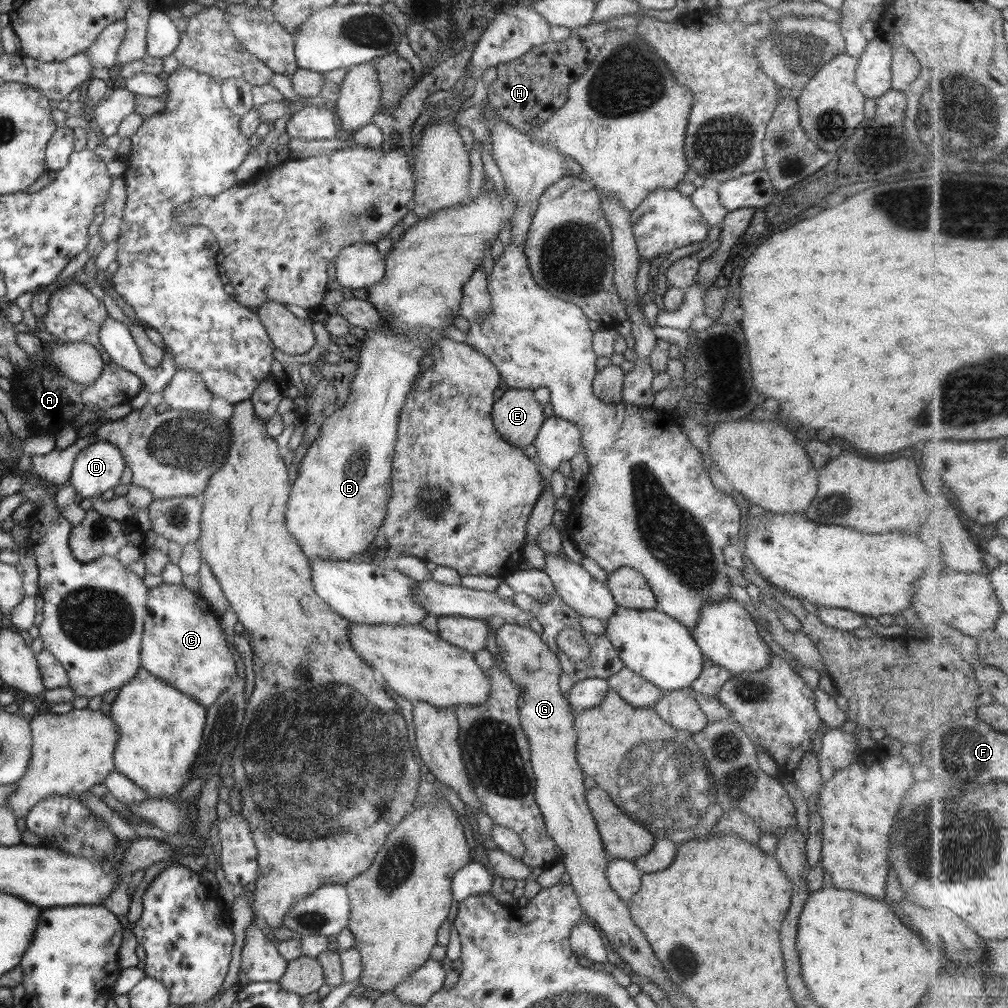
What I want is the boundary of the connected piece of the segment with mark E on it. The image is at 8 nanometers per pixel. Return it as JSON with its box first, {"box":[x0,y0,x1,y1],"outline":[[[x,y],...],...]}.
{"box":[491,389,544,449],"outline":[[[509,389],[494,403],[491,418],[494,428],[506,442],[524,449],[528,444],[533,444],[542,428],[544,406],[536,400],[533,390]]]}

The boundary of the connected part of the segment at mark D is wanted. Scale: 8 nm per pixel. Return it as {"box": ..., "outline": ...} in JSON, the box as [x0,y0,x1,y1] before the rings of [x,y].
{"box":[69,441,125,500],"outline":[[[97,441],[85,446],[76,457],[69,484],[83,498],[95,500],[120,484],[124,466],[125,458],[118,447]]]}

